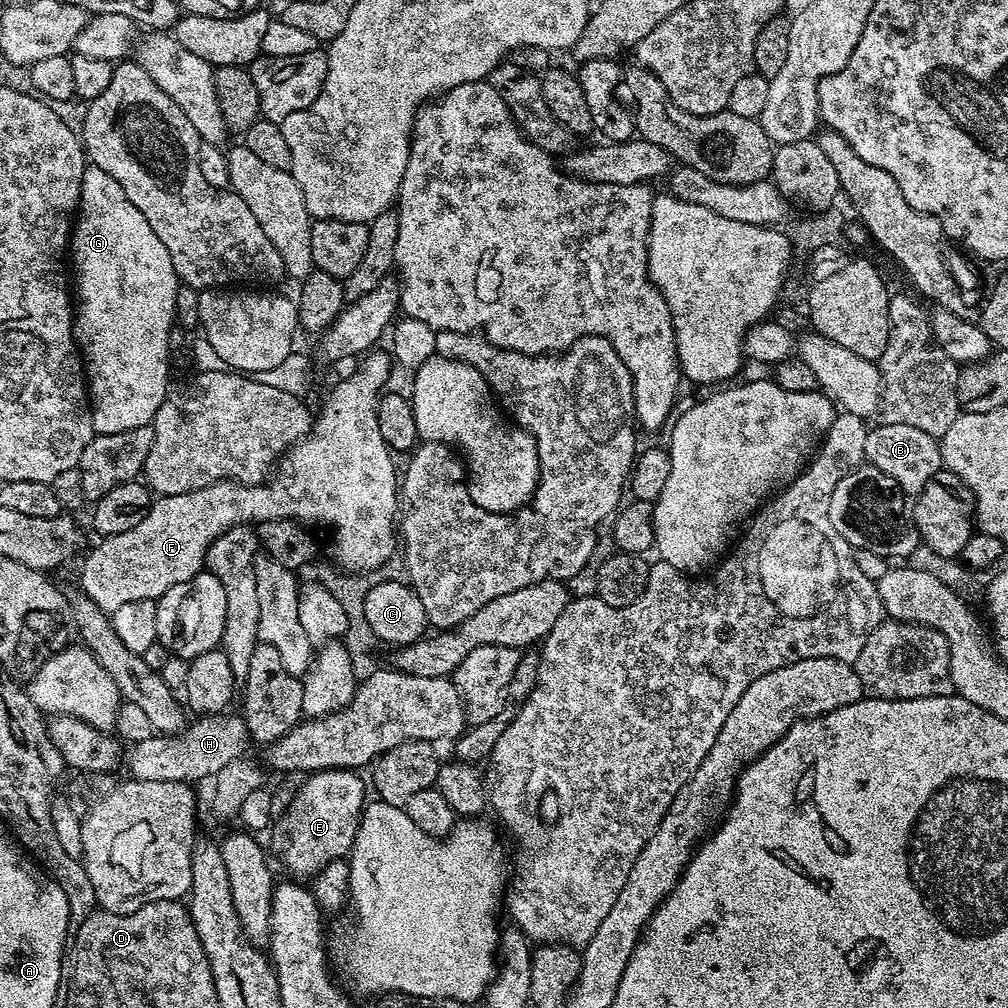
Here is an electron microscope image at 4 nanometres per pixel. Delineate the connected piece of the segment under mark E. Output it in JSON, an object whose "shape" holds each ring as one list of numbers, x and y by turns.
{"shape":[[347,768,311,773,293,794,288,809,275,817,270,828,271,851,274,856,276,851,277,858,297,876,293,876,297,881,311,881,327,864,351,853,366,803,364,784,356,776]]}

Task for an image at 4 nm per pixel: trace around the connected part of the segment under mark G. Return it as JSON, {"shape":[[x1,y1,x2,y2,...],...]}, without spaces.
{"shape":[[91,163,82,174,80,206,70,237,70,268,74,273,72,334,86,365,93,433,118,434,122,430,134,430,134,426,151,424,168,393,168,335,176,319,174,298,182,285,176,279,170,253,162,246,158,234,154,234,150,222,126,198,126,190,106,170]]}

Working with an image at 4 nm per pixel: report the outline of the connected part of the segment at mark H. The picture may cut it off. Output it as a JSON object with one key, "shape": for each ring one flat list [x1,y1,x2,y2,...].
{"shape":[[228,715,201,716,193,719,193,724,191,721,178,736,154,734,150,738,146,738,146,742,132,744,129,747,129,752,128,749,126,752,126,764,128,760,127,775,133,780,145,780,146,782,168,782,170,780,197,782,196,780,204,780,207,776,208,779,215,777,216,772,222,770,222,766,226,766,226,762,234,762,234,758,244,756,247,753,248,744,250,745,248,726,243,715]]}

